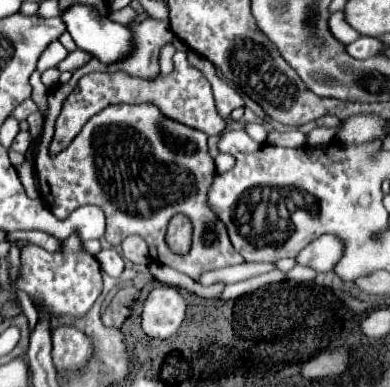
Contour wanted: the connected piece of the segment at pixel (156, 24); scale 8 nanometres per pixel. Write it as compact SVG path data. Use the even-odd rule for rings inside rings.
M143 18L133 22L133 58L119 62L119 70L127 70L135 76L155 76L159 74L159 50L163 44L173 40L173 32L169 28L169 20Z

